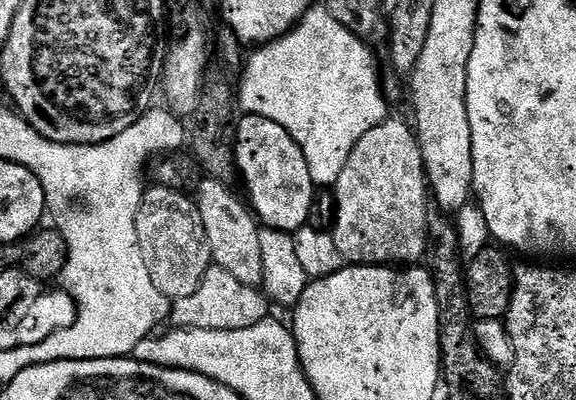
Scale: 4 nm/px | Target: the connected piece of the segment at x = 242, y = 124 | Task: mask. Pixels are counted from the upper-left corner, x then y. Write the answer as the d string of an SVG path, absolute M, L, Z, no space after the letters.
M243 114L236 123L234 162L240 179L246 182L246 191L250 194L248 203L259 224L265 225L271 231L293 233L311 222L310 210L314 207L316 188L312 173L308 173L308 161L304 161L304 153L300 153L300 145L292 141L288 129L276 125L276 121L268 121L268 117Z

